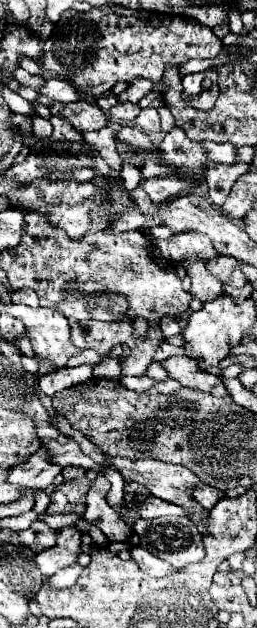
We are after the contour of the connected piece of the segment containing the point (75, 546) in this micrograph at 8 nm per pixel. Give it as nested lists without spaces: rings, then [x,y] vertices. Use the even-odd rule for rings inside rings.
[[[75,526],[59,530],[59,540],[53,548],[47,548],[35,556],[35,562],[43,576],[53,576],[57,570],[73,566],[81,554],[81,532]]]

